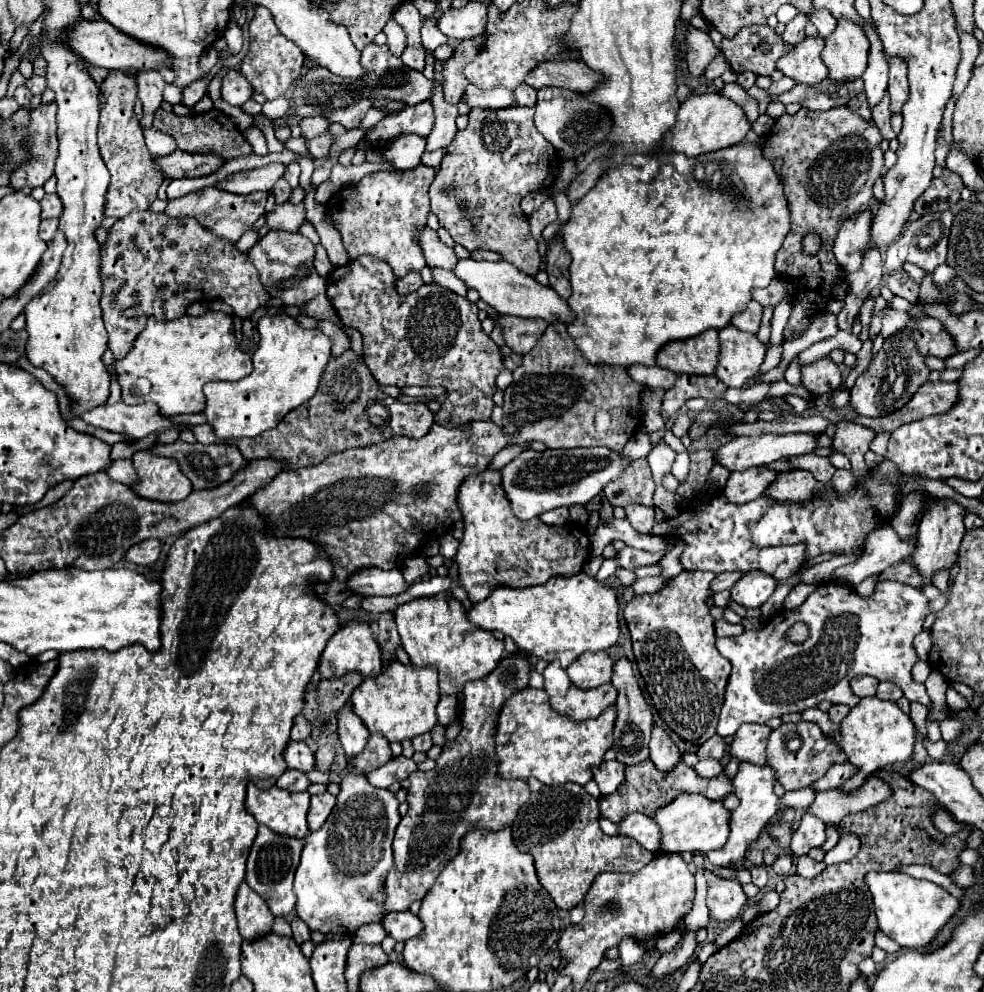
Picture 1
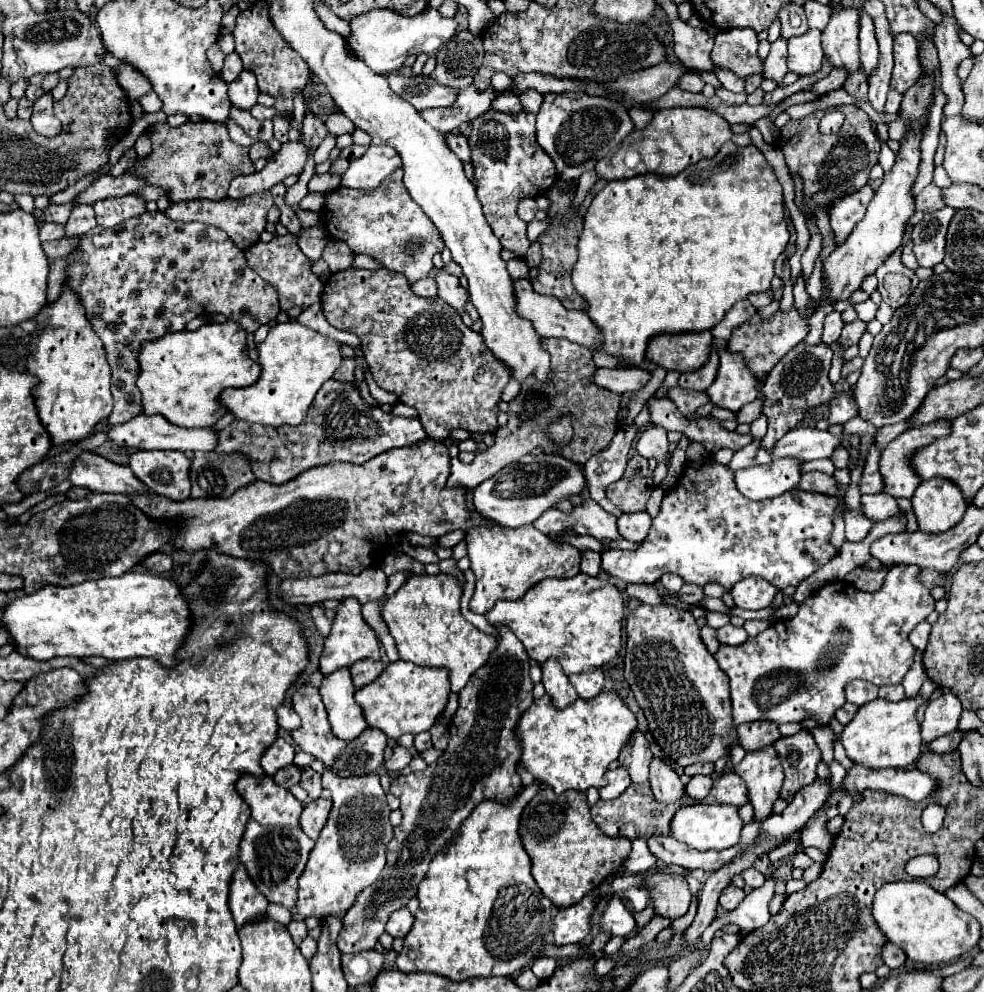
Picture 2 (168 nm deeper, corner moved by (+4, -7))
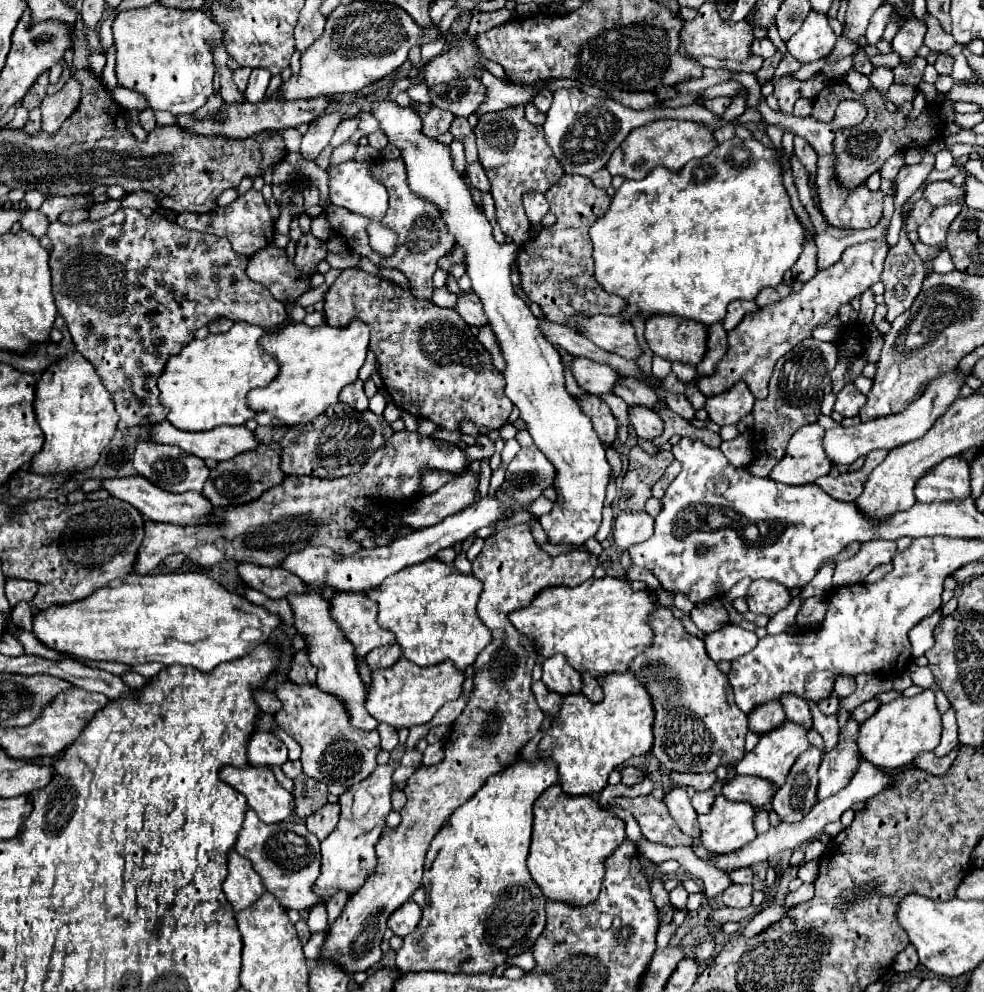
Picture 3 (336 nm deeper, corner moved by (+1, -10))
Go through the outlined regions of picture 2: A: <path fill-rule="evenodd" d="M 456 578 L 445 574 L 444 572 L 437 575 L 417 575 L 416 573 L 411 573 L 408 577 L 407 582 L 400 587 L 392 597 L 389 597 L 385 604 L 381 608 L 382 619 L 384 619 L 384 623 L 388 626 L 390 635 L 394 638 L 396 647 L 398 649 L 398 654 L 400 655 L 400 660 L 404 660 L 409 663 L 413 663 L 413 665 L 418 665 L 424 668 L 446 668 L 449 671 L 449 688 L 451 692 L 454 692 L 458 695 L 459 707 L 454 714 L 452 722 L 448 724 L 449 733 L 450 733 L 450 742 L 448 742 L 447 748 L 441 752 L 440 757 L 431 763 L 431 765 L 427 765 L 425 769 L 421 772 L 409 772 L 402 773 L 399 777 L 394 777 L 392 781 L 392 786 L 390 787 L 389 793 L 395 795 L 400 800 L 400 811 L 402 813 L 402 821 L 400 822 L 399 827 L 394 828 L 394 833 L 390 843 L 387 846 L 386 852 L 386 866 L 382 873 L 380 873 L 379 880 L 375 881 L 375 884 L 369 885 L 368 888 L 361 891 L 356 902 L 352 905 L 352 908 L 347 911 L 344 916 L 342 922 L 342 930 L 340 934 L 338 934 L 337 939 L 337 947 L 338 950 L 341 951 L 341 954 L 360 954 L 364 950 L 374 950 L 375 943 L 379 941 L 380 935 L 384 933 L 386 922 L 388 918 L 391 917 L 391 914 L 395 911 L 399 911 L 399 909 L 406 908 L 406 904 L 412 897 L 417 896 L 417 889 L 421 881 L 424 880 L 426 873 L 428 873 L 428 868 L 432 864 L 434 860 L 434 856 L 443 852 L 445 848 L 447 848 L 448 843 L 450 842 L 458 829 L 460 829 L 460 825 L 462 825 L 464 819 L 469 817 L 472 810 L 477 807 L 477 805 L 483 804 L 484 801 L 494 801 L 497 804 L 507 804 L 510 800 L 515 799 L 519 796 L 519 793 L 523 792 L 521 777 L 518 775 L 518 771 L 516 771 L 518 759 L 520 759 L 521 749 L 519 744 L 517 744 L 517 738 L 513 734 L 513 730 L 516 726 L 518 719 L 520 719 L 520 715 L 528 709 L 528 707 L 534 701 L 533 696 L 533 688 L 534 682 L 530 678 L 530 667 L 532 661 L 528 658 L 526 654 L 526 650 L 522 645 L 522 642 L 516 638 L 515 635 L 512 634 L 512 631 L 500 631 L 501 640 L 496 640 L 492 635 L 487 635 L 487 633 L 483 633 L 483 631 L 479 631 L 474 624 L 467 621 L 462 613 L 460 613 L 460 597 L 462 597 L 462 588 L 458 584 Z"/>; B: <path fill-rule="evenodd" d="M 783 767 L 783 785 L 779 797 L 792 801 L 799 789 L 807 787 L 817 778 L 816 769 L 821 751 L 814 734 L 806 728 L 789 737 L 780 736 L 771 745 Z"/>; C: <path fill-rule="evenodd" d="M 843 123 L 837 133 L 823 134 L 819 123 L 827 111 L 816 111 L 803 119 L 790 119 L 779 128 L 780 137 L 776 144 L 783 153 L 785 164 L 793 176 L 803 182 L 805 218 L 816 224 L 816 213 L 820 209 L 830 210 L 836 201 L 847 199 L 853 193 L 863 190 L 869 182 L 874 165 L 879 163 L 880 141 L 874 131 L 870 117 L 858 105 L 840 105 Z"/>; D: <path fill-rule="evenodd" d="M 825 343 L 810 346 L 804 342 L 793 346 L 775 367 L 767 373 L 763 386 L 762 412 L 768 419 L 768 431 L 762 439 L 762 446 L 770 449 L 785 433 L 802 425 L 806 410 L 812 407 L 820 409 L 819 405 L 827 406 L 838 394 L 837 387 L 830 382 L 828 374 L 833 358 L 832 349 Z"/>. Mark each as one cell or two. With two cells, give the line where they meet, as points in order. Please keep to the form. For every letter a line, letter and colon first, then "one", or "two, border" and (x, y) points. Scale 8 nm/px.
A: two, border (498, 640), (486, 663), (456, 693)
B: one
C: one
D: one

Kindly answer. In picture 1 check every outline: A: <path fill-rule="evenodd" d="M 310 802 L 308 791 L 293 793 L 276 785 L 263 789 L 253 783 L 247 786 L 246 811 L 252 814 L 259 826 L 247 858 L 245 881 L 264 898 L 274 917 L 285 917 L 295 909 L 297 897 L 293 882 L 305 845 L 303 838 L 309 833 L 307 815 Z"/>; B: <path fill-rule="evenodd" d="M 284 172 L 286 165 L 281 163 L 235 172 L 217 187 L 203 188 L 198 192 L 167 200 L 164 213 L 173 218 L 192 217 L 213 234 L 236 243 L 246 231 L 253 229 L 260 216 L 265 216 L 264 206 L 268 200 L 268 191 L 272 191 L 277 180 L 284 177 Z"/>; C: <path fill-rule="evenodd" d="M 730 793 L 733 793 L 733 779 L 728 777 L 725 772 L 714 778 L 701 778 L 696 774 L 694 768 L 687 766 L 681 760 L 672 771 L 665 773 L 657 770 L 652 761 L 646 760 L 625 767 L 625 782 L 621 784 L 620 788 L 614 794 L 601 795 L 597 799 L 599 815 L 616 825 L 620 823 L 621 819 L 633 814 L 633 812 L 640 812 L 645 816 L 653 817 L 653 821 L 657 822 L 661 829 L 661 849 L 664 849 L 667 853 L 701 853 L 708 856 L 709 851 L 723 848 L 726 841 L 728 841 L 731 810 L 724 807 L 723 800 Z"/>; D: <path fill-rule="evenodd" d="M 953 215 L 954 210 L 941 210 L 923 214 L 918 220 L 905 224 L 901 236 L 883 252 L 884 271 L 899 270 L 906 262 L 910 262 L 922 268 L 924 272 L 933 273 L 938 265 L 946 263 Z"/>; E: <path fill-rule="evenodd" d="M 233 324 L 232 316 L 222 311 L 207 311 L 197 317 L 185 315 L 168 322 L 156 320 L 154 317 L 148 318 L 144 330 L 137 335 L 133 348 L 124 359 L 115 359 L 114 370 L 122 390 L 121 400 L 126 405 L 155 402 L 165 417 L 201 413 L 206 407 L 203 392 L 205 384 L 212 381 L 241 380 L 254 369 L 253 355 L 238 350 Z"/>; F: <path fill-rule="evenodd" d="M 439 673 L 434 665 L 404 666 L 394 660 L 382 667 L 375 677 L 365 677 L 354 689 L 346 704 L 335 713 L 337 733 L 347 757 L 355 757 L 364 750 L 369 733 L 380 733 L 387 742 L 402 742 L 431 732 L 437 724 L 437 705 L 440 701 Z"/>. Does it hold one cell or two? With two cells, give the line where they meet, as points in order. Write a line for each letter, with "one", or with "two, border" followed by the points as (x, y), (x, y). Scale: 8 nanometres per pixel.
A: two, border (259, 825), (264, 824), (283, 835), (302, 838)
B: two, border (217, 186), (232, 193), (245, 194), (256, 190), (264, 190), (267, 193)
C: two, border (722, 801), (720, 799), (710, 799), (700, 793), (684, 792), (661, 806), (653, 816)
D: one
E: one
F: two, border (350, 700), (353, 711), (369, 732)

